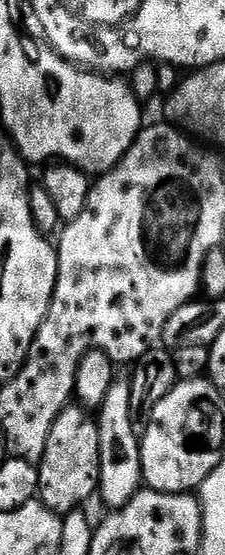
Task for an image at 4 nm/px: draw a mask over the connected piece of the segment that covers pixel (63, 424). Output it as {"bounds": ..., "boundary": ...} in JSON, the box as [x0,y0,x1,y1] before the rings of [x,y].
{"bounds":[37,407,99,514],"boundary":[[[67,407],[59,414],[59,418],[55,418],[55,426],[51,426],[51,434],[47,434],[47,450],[43,450],[37,473],[37,495],[41,503],[58,514],[80,509],[91,494],[99,491],[99,426],[84,407]]]}

